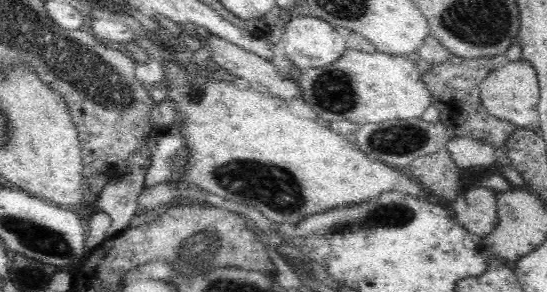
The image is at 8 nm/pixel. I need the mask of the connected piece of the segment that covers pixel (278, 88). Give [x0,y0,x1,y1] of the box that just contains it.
[207,36,303,102]

